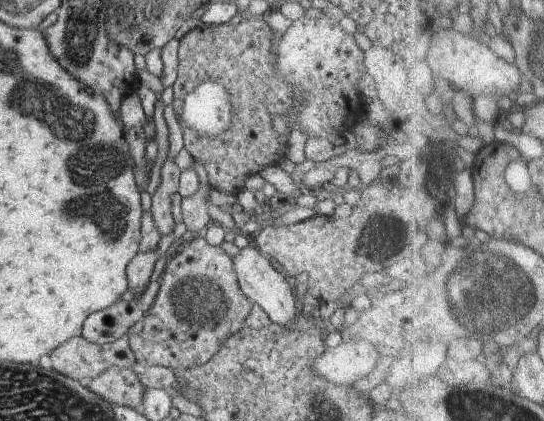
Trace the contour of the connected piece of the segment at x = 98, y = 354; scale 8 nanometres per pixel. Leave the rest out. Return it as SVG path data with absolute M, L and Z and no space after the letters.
M127 333L114 343L100 346L86 342L82 337L70 338L56 347L50 357L58 373L78 381L94 379L110 367L139 368Z

